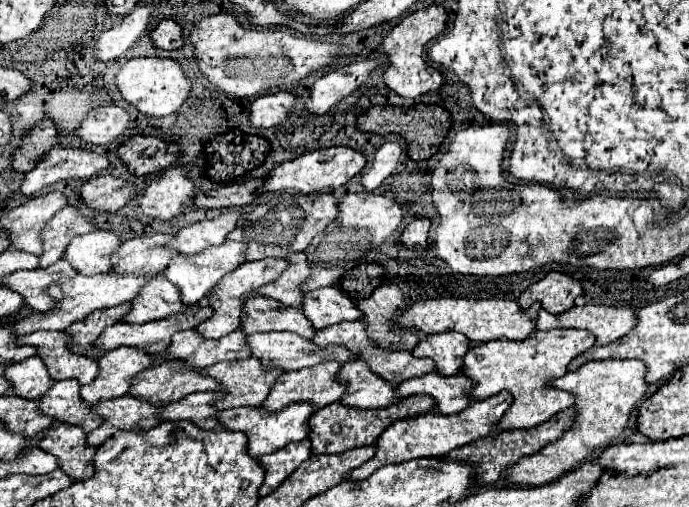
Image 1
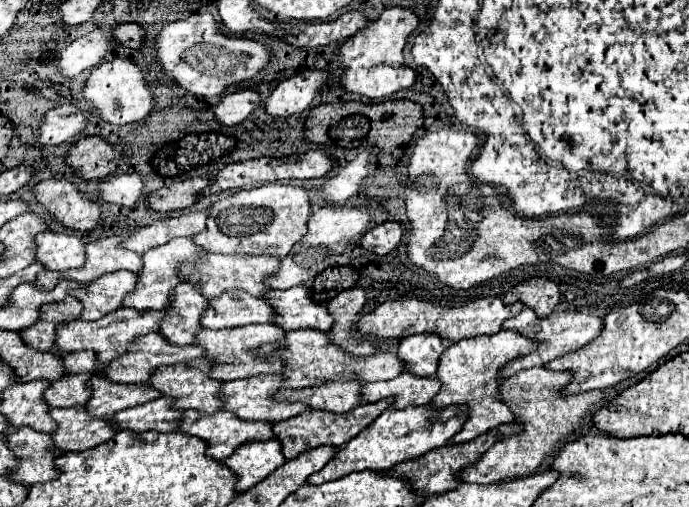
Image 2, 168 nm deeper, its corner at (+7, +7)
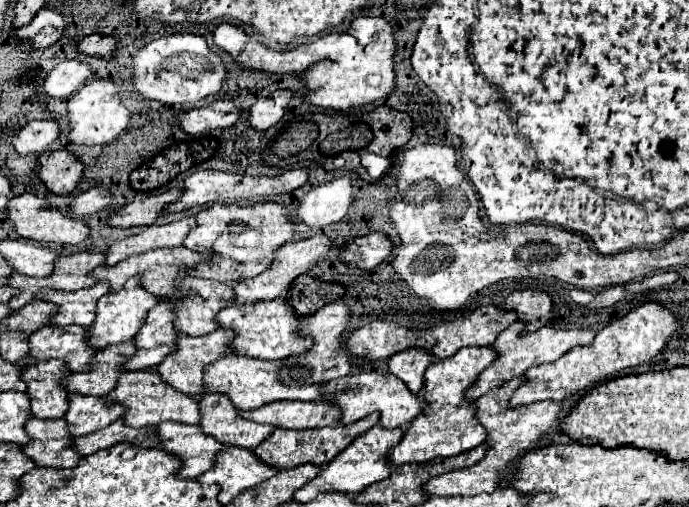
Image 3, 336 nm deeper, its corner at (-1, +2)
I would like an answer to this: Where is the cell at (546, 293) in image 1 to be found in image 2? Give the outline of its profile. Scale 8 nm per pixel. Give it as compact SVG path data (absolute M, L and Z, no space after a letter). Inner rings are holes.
M534 277L516 285L512 291L506 293L504 303L512 305L514 301L522 301L524 305L532 307L540 317L546 317L558 305L560 289L554 281L546 277Z

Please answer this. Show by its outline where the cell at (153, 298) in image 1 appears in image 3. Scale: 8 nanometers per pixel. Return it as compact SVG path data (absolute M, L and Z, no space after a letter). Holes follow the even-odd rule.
M98 282L90 288L84 290L74 290L74 292L64 292L64 290L52 290L52 288L42 288L34 294L36 300L52 302L58 306L56 314L50 318L52 326L84 326L88 328L90 322L94 322L96 314L96 302L100 296L108 294L106 282Z

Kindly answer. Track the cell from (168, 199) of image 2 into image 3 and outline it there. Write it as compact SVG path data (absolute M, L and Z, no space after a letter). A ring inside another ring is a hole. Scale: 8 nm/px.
M172 188L162 194L150 194L142 200L134 200L122 208L112 210L110 218L108 218L108 226L112 226L112 228L148 226L162 214L162 206L172 202L176 196L178 196L178 190Z

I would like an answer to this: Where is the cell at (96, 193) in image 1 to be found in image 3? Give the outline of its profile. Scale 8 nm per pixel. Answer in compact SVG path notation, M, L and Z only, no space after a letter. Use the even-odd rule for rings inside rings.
M22 194L22 196L14 196L12 200L8 200L6 204L8 210L8 220L14 226L14 234L18 238L26 238L26 240L36 240L36 242L58 242L58 244L80 244L82 240L88 238L90 228L84 226L80 220L74 218L66 218L62 216L62 212L46 208L44 198L38 198L34 194Z

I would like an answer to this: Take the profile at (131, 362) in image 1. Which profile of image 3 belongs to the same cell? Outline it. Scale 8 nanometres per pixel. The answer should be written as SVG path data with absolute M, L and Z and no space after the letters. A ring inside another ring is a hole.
M36 362L24 366L20 378L26 382L26 394L30 398L30 414L36 418L62 418L68 406L68 392L58 384L66 374L62 362Z

